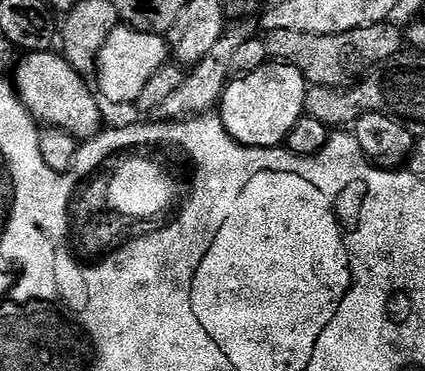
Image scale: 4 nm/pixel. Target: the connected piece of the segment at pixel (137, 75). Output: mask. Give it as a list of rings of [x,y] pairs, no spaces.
[[[127,27],[116,28],[110,39],[106,39],[94,66],[96,77],[100,80],[99,96],[105,102],[113,101],[116,105],[124,105],[127,101],[128,104],[134,103],[138,95],[142,95],[142,87],[146,87],[150,75],[154,75],[154,71],[158,71],[158,67],[162,67],[169,57],[168,42],[161,34],[143,33]]]

